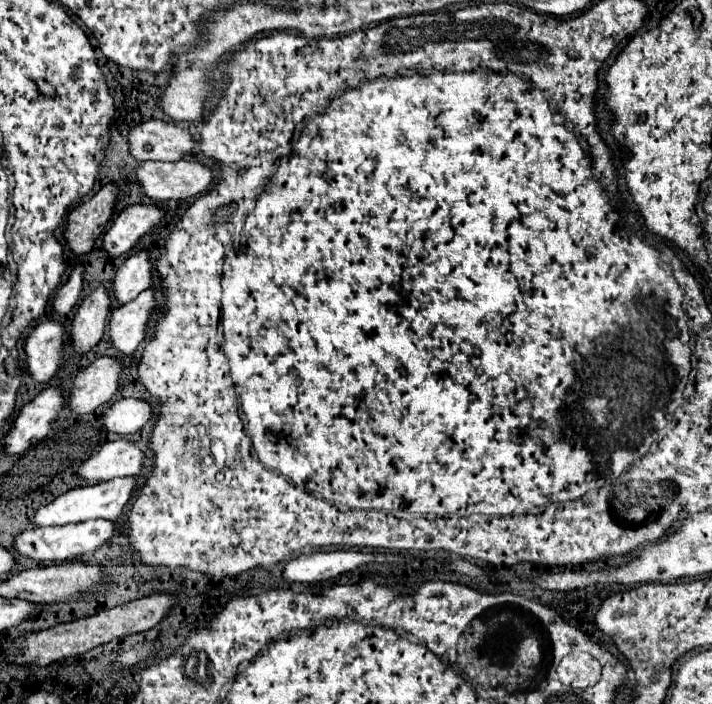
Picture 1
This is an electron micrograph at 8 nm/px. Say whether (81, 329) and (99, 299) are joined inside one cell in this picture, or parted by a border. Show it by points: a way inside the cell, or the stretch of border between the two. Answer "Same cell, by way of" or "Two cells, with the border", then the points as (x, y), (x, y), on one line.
Same cell, by way of (92, 314)

